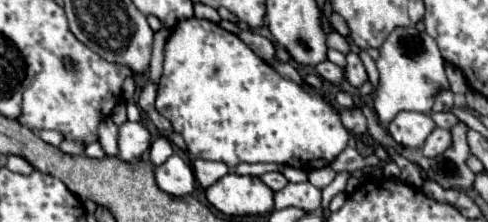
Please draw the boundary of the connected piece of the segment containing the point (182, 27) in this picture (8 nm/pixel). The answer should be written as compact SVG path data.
M196 17L178 23L166 41L156 111L184 137L192 157L222 161L228 167L236 167L238 163L282 163L304 171L320 169L330 165L346 149L350 139L332 105L320 97L312 97L302 85L280 77L234 33Z

